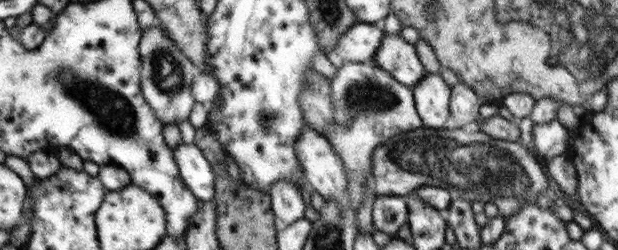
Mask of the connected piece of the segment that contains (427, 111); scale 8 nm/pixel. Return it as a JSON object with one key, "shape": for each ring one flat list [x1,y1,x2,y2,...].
{"shape":[[426,72,422,81,412,88,415,107,425,128,443,128,450,116,452,88,439,74]]}

